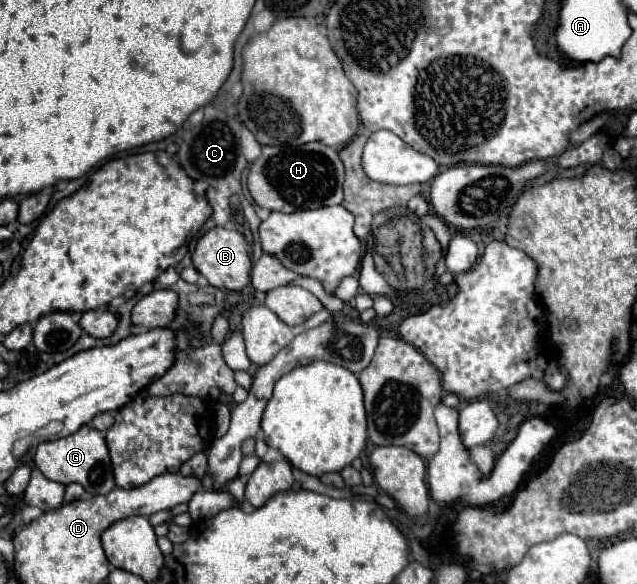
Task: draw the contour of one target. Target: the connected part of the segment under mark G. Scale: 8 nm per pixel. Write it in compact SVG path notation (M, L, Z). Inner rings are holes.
M84 425L80 431L68 437L40 443L34 453L34 463L50 481L58 481L64 485L80 483L90 495L106 495L114 487L114 473L104 435L90 425Z

